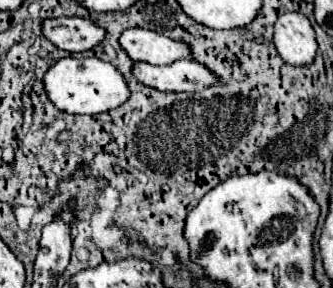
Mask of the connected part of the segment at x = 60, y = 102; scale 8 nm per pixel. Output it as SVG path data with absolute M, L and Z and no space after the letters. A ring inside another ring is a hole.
M77 57L59 59L45 73L43 83L53 105L67 113L97 115L97 113L117 109L127 101L127 97L131 97L131 89L127 81L123 81L123 75L119 73L119 69L115 69L115 65L101 59L77 59Z

